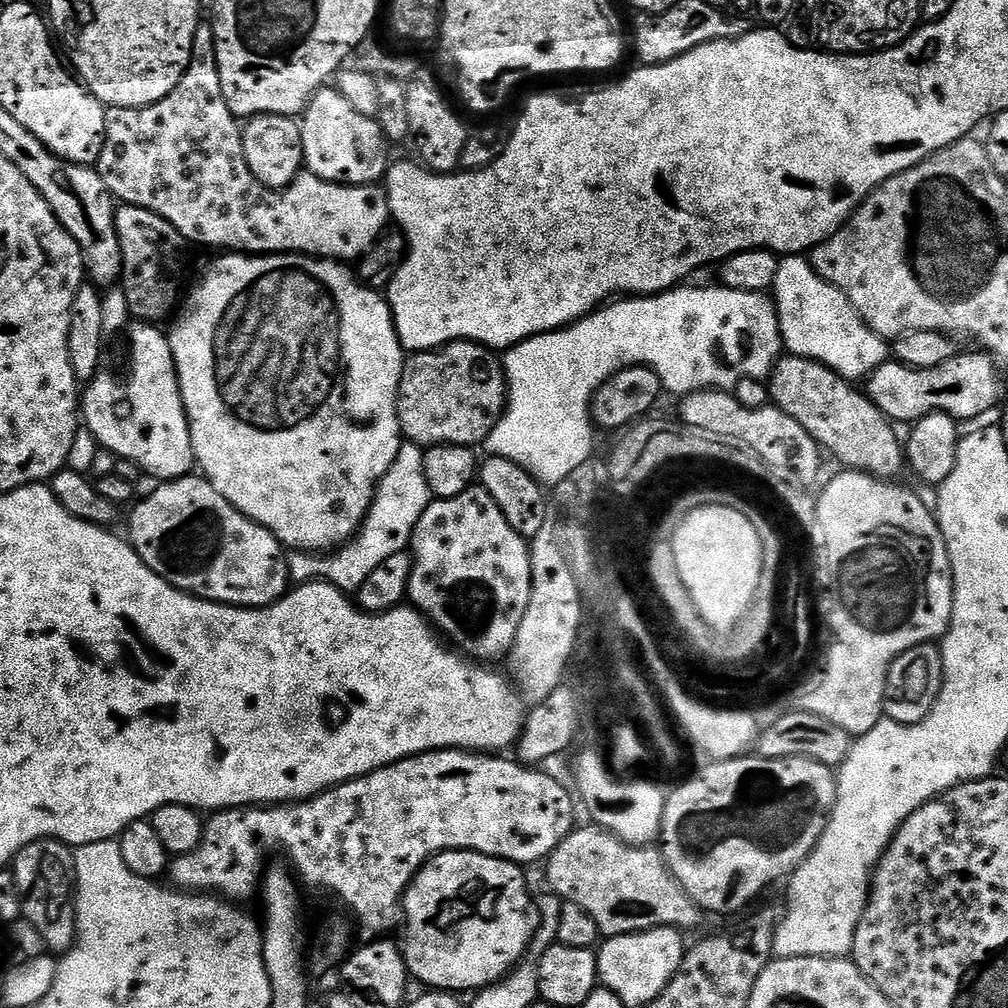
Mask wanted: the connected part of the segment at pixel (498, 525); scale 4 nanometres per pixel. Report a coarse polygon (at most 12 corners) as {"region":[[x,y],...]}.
{"region":[[479,486],[433,499],[407,599],[476,662],[530,603],[529,541]]}

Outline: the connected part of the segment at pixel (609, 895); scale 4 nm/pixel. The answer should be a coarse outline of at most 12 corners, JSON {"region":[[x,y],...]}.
{"region":[[573,827],[546,861],[601,937],[687,930],[663,851]]}

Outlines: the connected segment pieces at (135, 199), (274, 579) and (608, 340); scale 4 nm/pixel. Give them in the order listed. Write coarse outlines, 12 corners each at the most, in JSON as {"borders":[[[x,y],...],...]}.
{"borders":[[[211,23],[182,82],[108,108],[120,204],[232,254],[359,261],[388,194],[267,188],[222,98]],[[203,475],[133,510],[132,549],[237,608],[289,591],[280,541]],[[763,292],[620,298],[505,351],[488,456],[553,488],[591,461],[596,392],[767,381]]]}

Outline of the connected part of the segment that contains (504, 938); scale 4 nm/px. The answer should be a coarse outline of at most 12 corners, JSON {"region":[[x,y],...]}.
{"region":[[441,852],[404,891],[413,981],[471,993],[529,955],[525,869]]}

